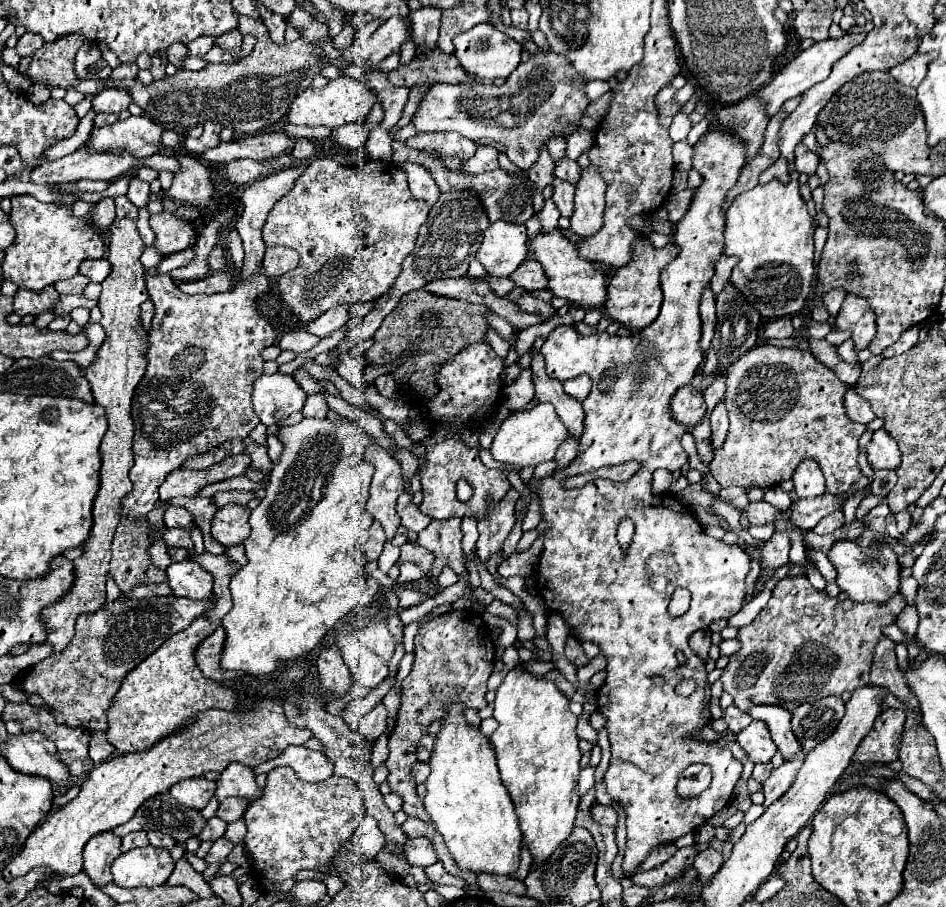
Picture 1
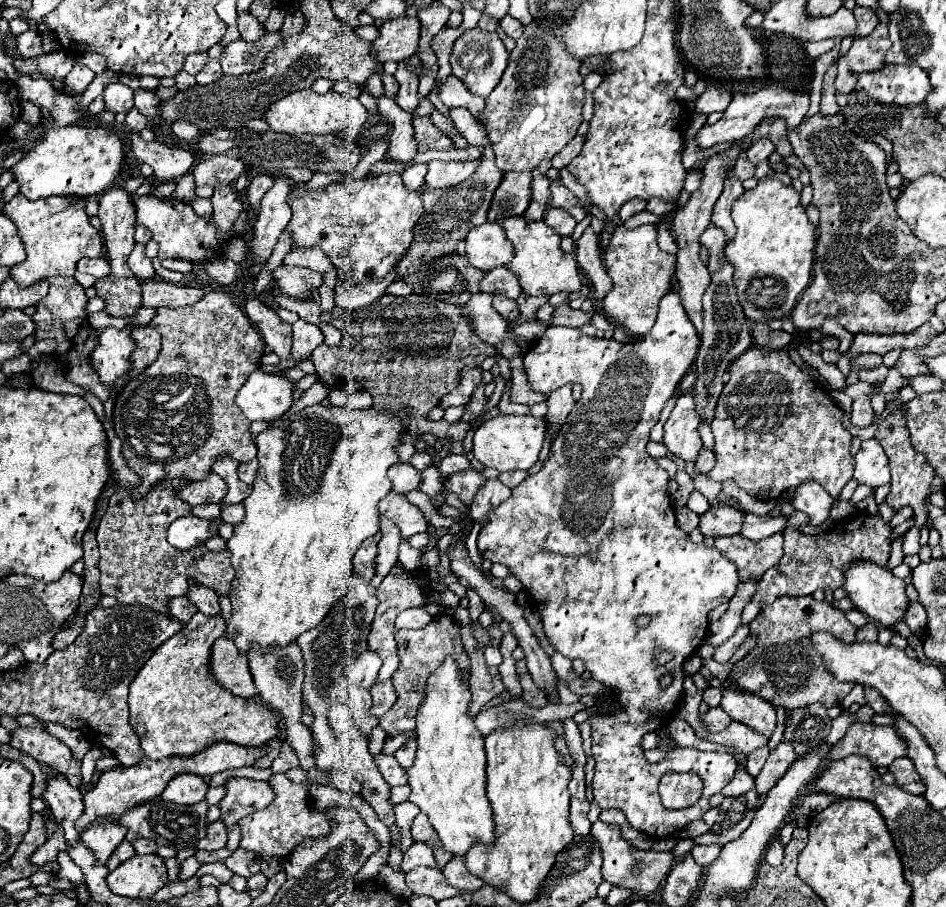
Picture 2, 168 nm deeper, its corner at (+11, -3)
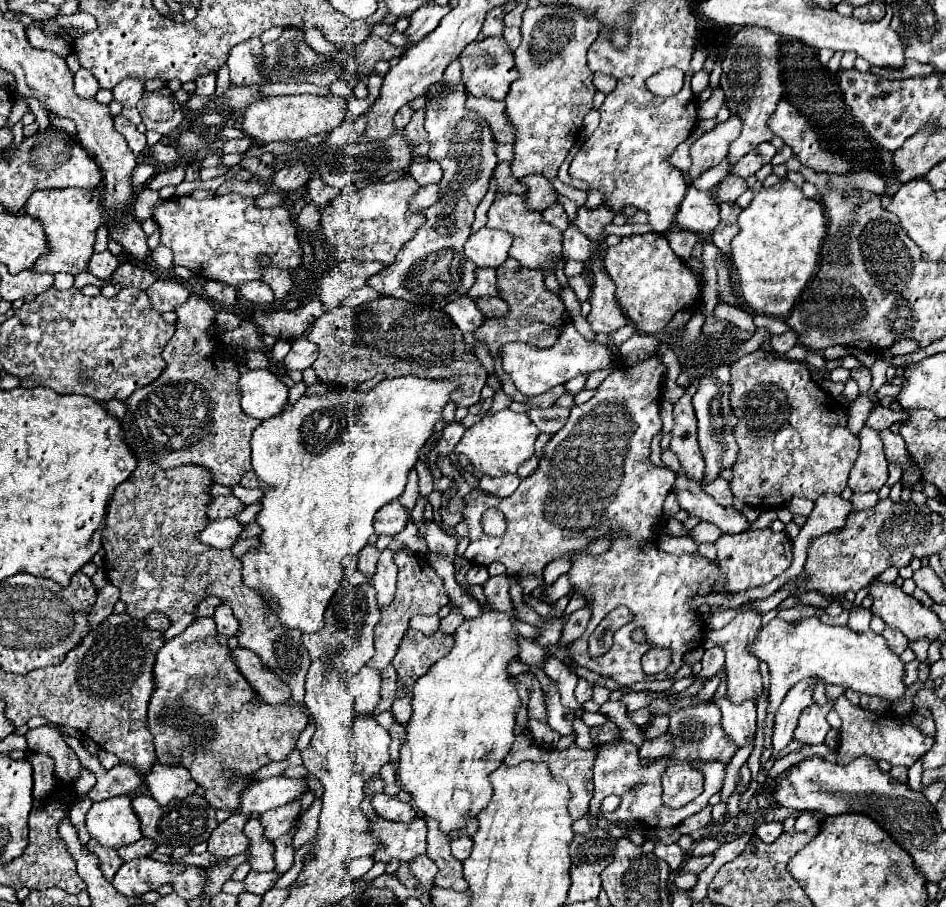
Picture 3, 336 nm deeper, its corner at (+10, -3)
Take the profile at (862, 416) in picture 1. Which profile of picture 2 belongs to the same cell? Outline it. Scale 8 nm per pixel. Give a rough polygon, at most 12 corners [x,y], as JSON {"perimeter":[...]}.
{"perimeter":[[859,397],[851,405],[851,423],[867,427],[873,423],[869,397]]}

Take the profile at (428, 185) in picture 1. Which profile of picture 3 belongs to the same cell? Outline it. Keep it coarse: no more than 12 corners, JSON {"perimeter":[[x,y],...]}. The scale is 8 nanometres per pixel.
{"perimeter":[[416,161],[410,175],[418,185],[440,183],[444,171],[436,161]]}

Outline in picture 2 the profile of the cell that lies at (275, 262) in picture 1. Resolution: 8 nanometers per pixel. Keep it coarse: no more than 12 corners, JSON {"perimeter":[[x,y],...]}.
{"perimeter":[[281,263],[271,271],[285,295],[307,297],[323,283],[317,271]]}

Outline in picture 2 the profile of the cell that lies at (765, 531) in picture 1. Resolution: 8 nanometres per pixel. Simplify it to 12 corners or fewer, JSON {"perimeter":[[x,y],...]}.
{"perimeter":[[745,515],[741,535],[751,541],[783,531],[787,517]]}

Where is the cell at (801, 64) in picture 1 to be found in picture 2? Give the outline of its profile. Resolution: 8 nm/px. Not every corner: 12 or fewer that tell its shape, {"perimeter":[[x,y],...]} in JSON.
{"perimeter":[[767,85],[733,95],[715,125],[695,141],[707,149],[753,133],[767,117],[793,131],[809,109],[809,91]]}

